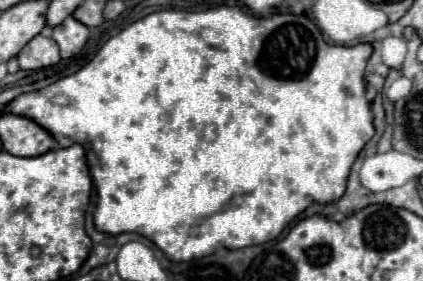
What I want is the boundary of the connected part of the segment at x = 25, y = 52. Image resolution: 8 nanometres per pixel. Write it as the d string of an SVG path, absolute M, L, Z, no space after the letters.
M38 34L18 52L16 58L22 70L38 70L38 68L54 66L60 60L60 52L58 52L58 44L52 38Z

